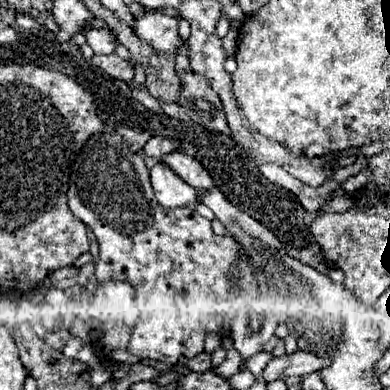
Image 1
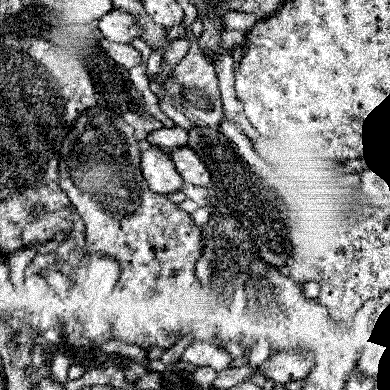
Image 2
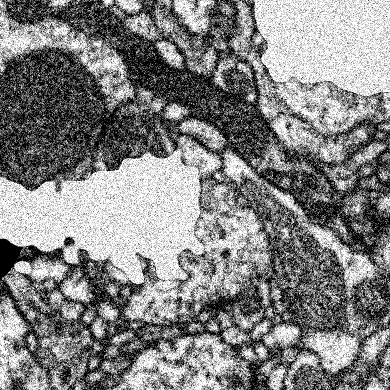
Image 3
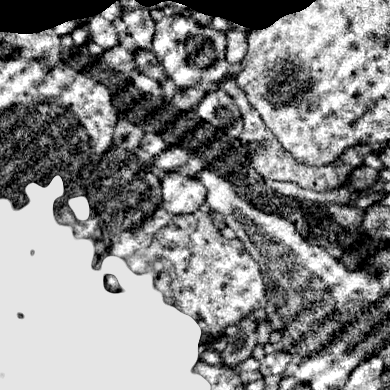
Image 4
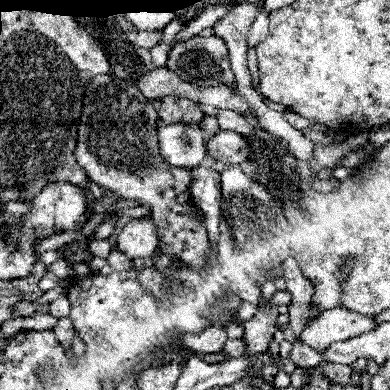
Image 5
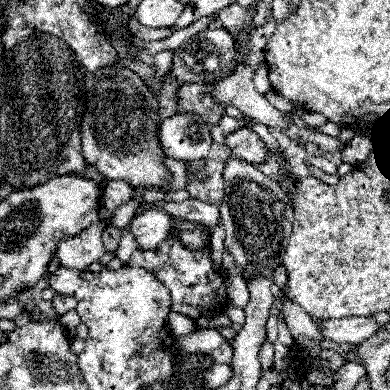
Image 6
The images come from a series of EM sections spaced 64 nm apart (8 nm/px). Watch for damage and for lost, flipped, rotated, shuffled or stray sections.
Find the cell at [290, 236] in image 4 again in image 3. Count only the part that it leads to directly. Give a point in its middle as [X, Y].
[339, 296]

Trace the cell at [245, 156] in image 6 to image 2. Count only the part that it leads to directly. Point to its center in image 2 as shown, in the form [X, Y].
[190, 167]

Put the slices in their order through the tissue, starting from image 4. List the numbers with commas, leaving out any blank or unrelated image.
4, 3, 1, 2, 5, 6

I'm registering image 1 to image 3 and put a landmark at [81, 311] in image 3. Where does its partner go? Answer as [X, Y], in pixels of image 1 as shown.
[85, 351]

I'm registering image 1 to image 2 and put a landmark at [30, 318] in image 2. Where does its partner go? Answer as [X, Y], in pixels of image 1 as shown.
[54, 345]

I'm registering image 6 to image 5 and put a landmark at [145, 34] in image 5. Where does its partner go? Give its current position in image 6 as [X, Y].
[152, 30]

